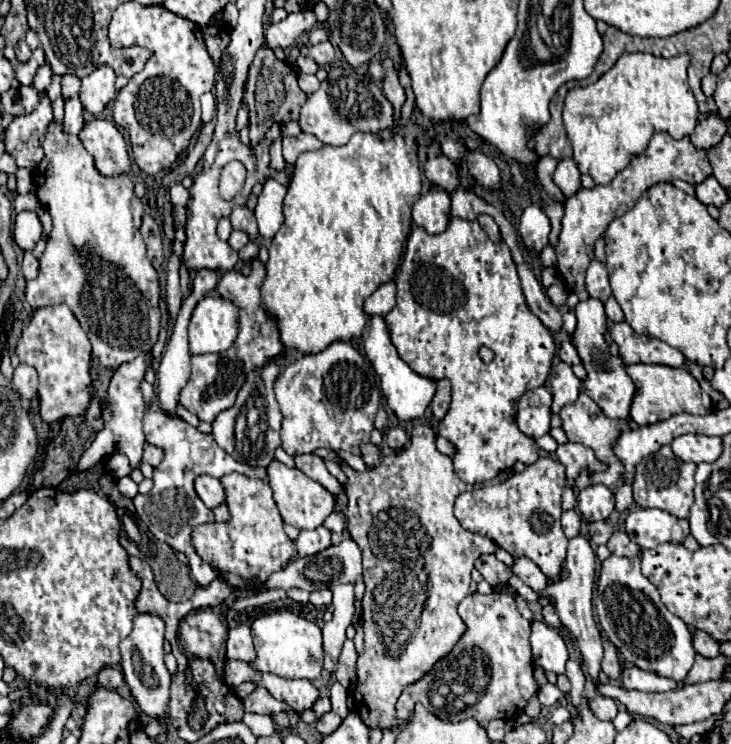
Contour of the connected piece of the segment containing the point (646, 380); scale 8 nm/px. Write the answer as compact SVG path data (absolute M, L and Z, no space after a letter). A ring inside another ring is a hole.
M632 364L626 368L626 372L636 384L636 396L632 400L630 416L638 426L656 424L682 412L704 415L712 410L711 398L708 394L702 393L696 378L684 368L670 368L662 364Z

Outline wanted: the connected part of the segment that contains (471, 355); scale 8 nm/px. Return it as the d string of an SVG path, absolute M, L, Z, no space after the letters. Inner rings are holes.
M452 218L448 228L436 236L428 234L424 228L414 228L394 280L396 306L384 316L392 344L400 358L420 376L434 380L448 378L452 382L450 410L440 420L438 436L446 438L456 448L452 462L458 478L474 486L512 468L514 462L534 464L540 458L540 448L532 436L526 436L516 426L516 404L526 390L544 386L554 358L554 340L550 330L526 304L510 248L504 242L490 242L478 222ZM480 346L494 352L490 364L480 360Z

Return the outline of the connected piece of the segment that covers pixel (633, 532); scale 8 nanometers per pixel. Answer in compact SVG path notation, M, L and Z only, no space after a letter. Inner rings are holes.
M634 508L624 520L624 530L640 548L656 548L664 542L680 544L690 534L688 520L680 520L664 510Z

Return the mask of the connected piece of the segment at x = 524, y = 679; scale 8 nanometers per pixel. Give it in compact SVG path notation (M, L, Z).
M492 592L488 596L472 594L460 602L458 614L468 626L466 634L422 680L402 692L396 704L402 720L408 720L414 706L422 704L440 720L460 722L474 718L480 726L486 726L492 718L514 718L536 694L536 682L532 676L530 624L520 616L514 596L506 592Z

